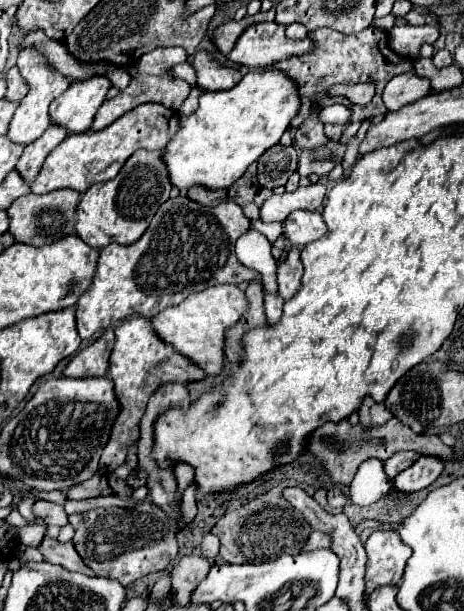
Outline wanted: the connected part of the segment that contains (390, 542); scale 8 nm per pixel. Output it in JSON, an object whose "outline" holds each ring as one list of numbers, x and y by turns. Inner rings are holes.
{"outline":[[373,532,367,540,367,594,385,584,399,584,411,548,395,532]]}

